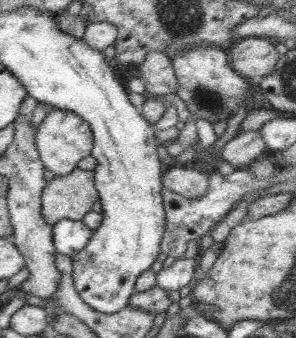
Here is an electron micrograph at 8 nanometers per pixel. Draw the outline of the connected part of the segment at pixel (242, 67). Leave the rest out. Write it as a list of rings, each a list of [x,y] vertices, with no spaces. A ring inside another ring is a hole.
[[[261,37],[236,40],[228,47],[228,53],[233,69],[255,81],[274,70],[280,55],[274,45]]]

